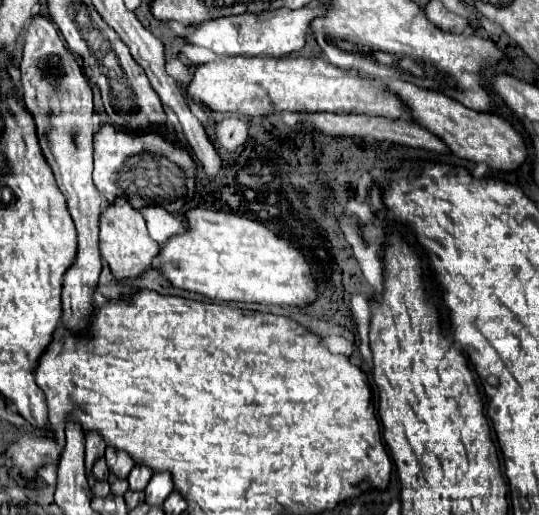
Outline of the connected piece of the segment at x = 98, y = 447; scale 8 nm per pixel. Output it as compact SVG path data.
M87 432L87 450L85 450L85 460L87 460L87 472L91 474L91 468L93 468L93 462L105 454L105 440L99 432Z

